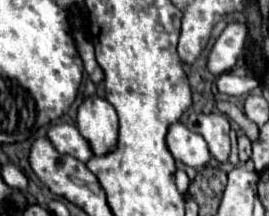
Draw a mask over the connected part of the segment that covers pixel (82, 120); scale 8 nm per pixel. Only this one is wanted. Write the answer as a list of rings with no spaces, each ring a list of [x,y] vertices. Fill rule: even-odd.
[[[87,98],[77,112],[77,128],[89,142],[95,156],[109,154],[117,148],[119,122],[115,108],[105,98]]]

